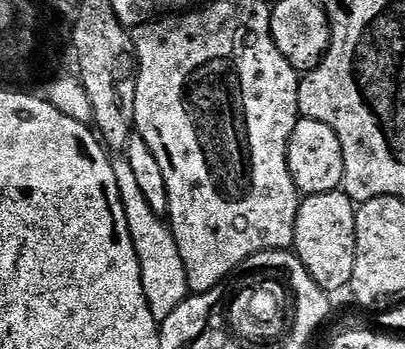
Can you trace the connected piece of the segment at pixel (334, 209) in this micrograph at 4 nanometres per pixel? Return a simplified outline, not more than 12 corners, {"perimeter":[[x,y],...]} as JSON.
{"perimeter":[[331,190],[296,213],[294,253],[325,292],[352,285],[357,207]]}

